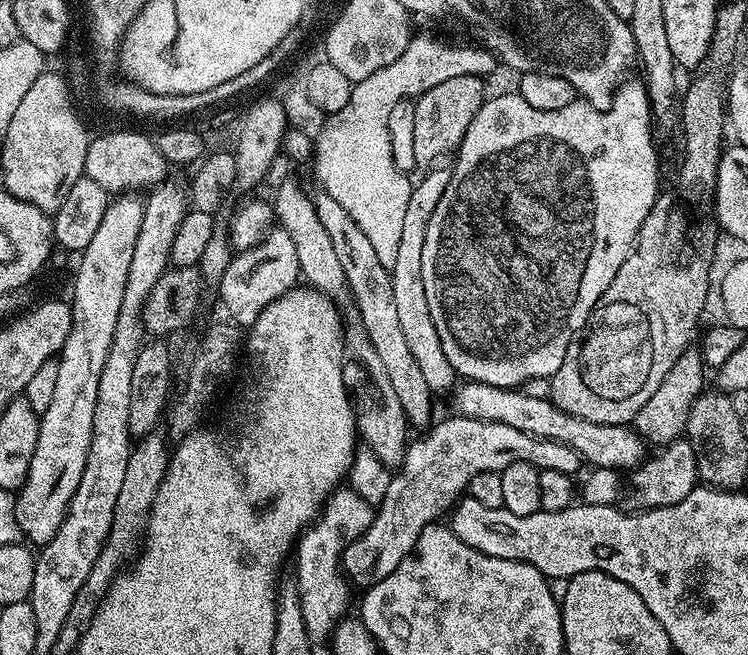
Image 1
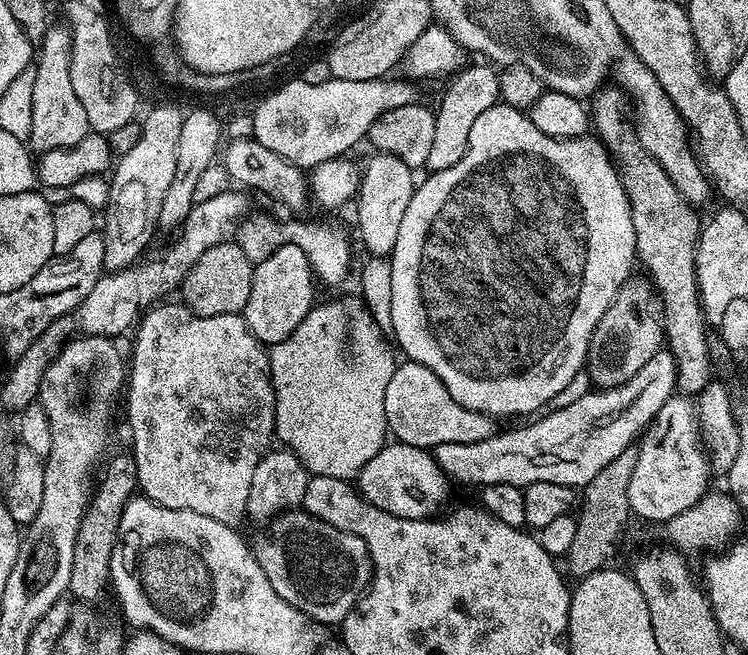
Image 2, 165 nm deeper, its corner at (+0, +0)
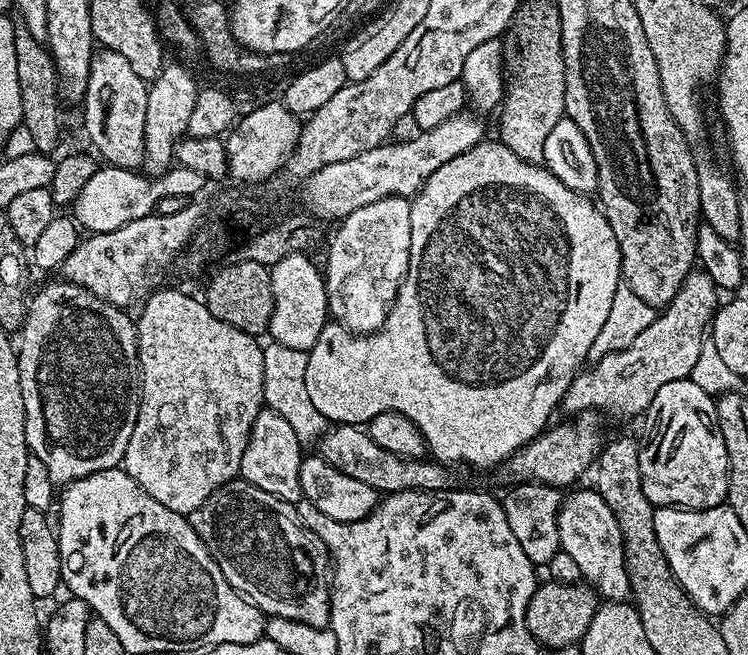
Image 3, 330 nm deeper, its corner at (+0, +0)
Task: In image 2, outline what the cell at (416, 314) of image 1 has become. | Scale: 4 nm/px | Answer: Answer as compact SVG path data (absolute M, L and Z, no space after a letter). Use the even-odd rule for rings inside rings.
M488 62L476 63L480 64L469 63L461 67L447 81L448 89L441 94L440 105L434 108L434 139L431 141L430 154L427 155L424 164L429 173L454 166L454 162L458 162L462 154L466 154L466 146L470 142L470 130L475 120L500 100L500 77L497 69Z

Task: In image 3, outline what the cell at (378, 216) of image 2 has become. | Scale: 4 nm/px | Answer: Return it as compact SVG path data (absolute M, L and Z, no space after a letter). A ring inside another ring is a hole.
M386 196L370 206L362 206L339 221L332 245L328 248L328 261L322 264L324 285L328 295L328 310L333 321L344 325L352 334L377 332L384 327L388 312L396 303L396 295L408 273L410 262L410 210L412 200L407 196Z

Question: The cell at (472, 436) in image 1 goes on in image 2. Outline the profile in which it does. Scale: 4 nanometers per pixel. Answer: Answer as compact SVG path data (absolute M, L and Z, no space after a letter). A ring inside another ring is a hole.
M285 510L279 513L267 528L268 537L260 545L255 545L254 551L266 578L270 578L274 594L278 594L278 598L290 602L290 606L302 610L302 614L322 625L343 625L350 610L364 595L372 578L372 559L366 550L366 542L362 542L362 538L355 537L354 534L344 533L328 525L305 510Z

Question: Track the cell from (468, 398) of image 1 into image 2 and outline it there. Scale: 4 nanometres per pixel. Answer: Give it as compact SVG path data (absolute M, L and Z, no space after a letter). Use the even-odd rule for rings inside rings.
M409 359L397 363L394 374L390 374L390 383L386 386L386 402L384 405L386 406L388 432L391 435L396 435L393 437L399 443L418 446L419 448L433 450L440 443L482 442L483 439L490 438L498 428L496 426L497 421L493 417L475 412L458 402L454 402L450 390L446 390L442 378L438 378L438 374L434 374L434 370L430 370L421 364L415 364L413 360Z

